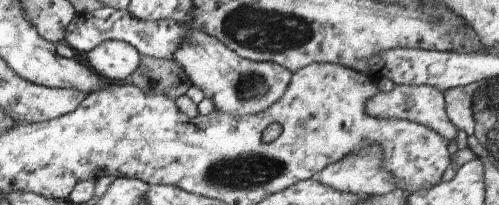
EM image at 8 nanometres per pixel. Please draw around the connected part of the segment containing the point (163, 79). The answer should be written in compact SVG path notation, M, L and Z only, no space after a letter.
M141 55L140 64L129 74L128 81L145 93L163 94L173 101L185 95L193 85L176 59L155 59L146 55Z

